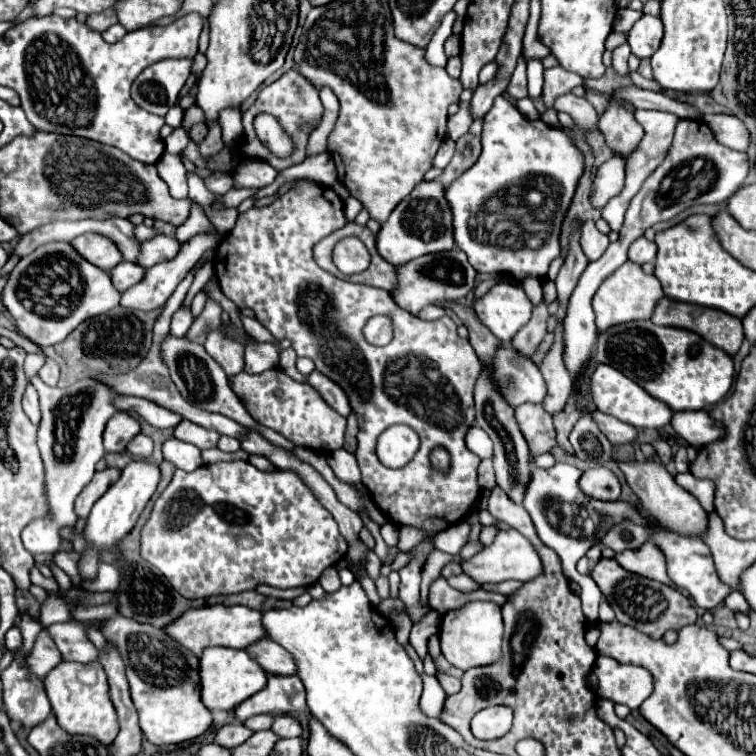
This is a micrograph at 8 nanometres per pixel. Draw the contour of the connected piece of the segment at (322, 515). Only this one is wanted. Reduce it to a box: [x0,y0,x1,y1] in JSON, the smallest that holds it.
[140,461,346,599]

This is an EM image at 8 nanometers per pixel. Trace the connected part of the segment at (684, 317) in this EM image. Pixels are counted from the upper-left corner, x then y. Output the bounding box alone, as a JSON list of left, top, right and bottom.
[652,297,744,357]

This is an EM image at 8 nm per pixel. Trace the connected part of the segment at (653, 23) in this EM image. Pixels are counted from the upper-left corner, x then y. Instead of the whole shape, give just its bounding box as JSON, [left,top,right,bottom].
[628,15,662,59]

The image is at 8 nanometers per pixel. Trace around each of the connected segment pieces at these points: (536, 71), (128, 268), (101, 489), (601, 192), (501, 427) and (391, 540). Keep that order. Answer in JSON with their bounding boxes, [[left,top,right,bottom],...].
[[528,59,542,99],[108,261,144,293],[74,469,120,519],[590,155,624,209],[474,367,532,505],[382,523,398,547]]

